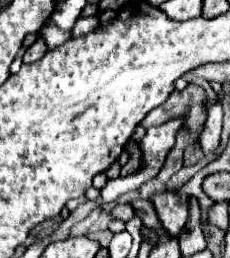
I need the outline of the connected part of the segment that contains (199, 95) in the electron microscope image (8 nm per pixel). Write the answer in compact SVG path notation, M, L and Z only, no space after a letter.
M189 83L183 91L173 91L171 97L161 105L147 113L147 117L141 121L141 125L155 127L163 125L165 121L171 121L175 117L185 117L185 125L191 129L195 137L201 133L201 123L205 121L205 91L193 83Z

